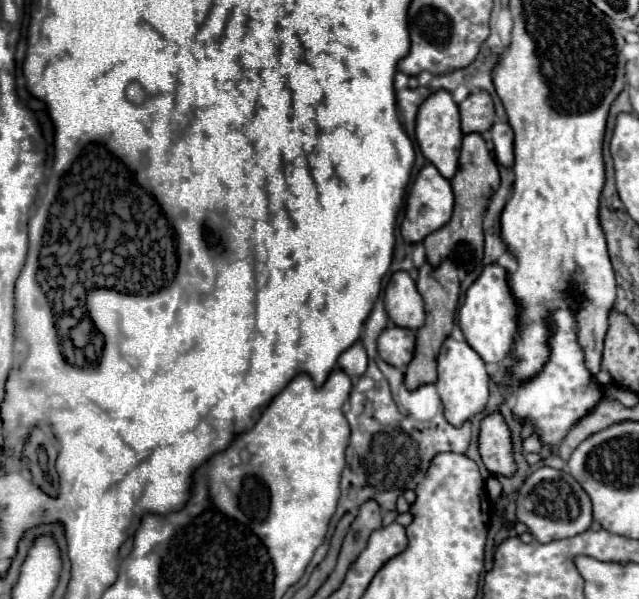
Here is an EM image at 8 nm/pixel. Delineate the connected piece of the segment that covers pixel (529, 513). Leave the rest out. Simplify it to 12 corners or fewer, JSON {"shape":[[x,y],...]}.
{"shape":[[533,471],[517,521],[539,543],[591,527],[591,499],[565,471]]}

